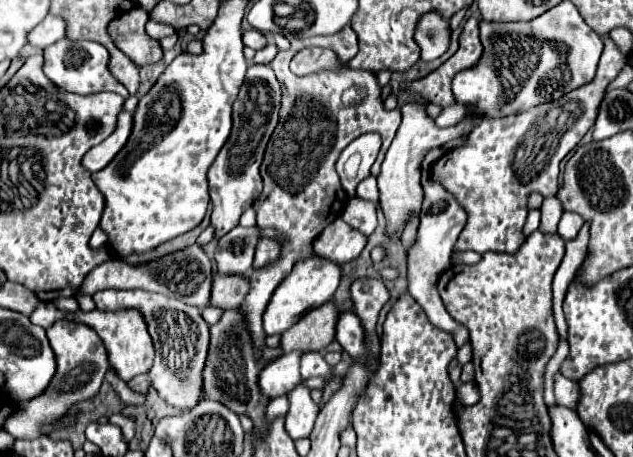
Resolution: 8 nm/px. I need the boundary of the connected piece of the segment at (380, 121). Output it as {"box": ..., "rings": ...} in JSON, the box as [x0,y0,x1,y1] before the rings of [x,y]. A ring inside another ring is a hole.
{"box":[243,28,401,346],"rings":[[[345,28],[333,36],[317,36],[317,38],[293,38],[291,48],[279,52],[271,62],[271,68],[281,84],[281,110],[279,110],[279,124],[271,134],[271,140],[265,148],[265,158],[261,162],[261,178],[265,180],[265,188],[255,202],[257,210],[257,226],[261,228],[275,228],[287,236],[287,244],[281,244],[281,258],[261,270],[253,270],[249,276],[251,292],[243,302],[245,320],[249,324],[251,336],[255,346],[265,344],[265,332],[261,326],[261,316],[273,290],[279,282],[289,274],[293,264],[301,258],[307,258],[313,252],[313,240],[341,214],[343,204],[347,202],[345,190],[341,190],[341,182],[335,172],[337,154],[345,148],[347,142],[365,134],[365,132],[379,132],[382,145],[377,159],[371,167],[371,174],[379,175],[385,154],[395,137],[401,124],[399,108],[385,110],[381,100],[381,86],[377,76],[367,70],[353,70],[347,62],[357,54],[357,34],[353,28]],[[307,46],[321,46],[331,48],[341,66],[337,70],[321,70],[309,76],[295,76],[289,70],[291,58],[307,48]],[[361,84],[367,86],[367,96],[363,98],[361,106],[349,108],[343,106],[341,94],[347,86]]]}

